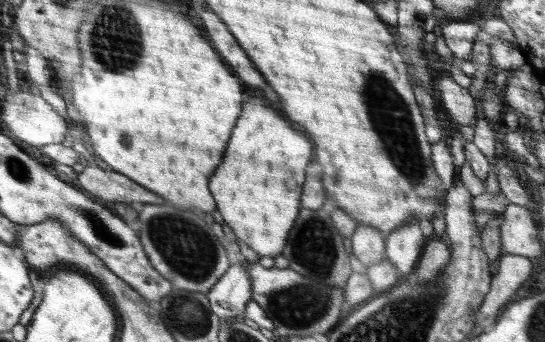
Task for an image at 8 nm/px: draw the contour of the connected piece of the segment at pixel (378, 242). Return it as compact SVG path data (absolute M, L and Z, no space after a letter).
M367 224L358 225L352 235L353 254L364 266L371 267L383 260L385 240L386 236L378 229Z

